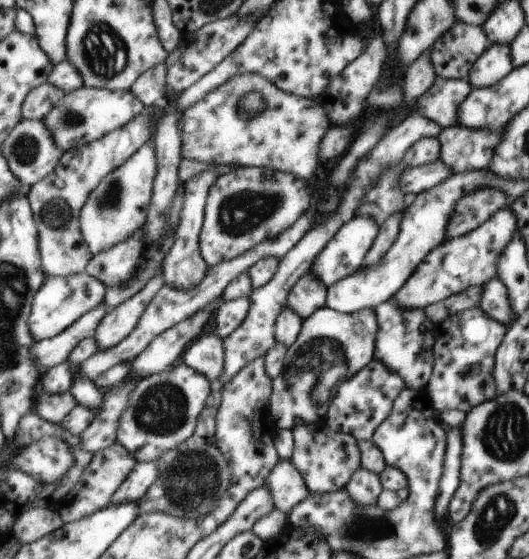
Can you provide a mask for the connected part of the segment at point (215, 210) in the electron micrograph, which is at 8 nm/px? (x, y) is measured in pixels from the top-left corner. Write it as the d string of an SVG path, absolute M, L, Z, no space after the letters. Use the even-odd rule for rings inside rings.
M256 166L243 167L218 176L210 186L204 206L203 226L199 235L199 248L203 260L209 266L215 266L252 249L266 240L273 240L294 225L298 218L306 213L313 201L314 180L297 178L293 173L269 171Z

